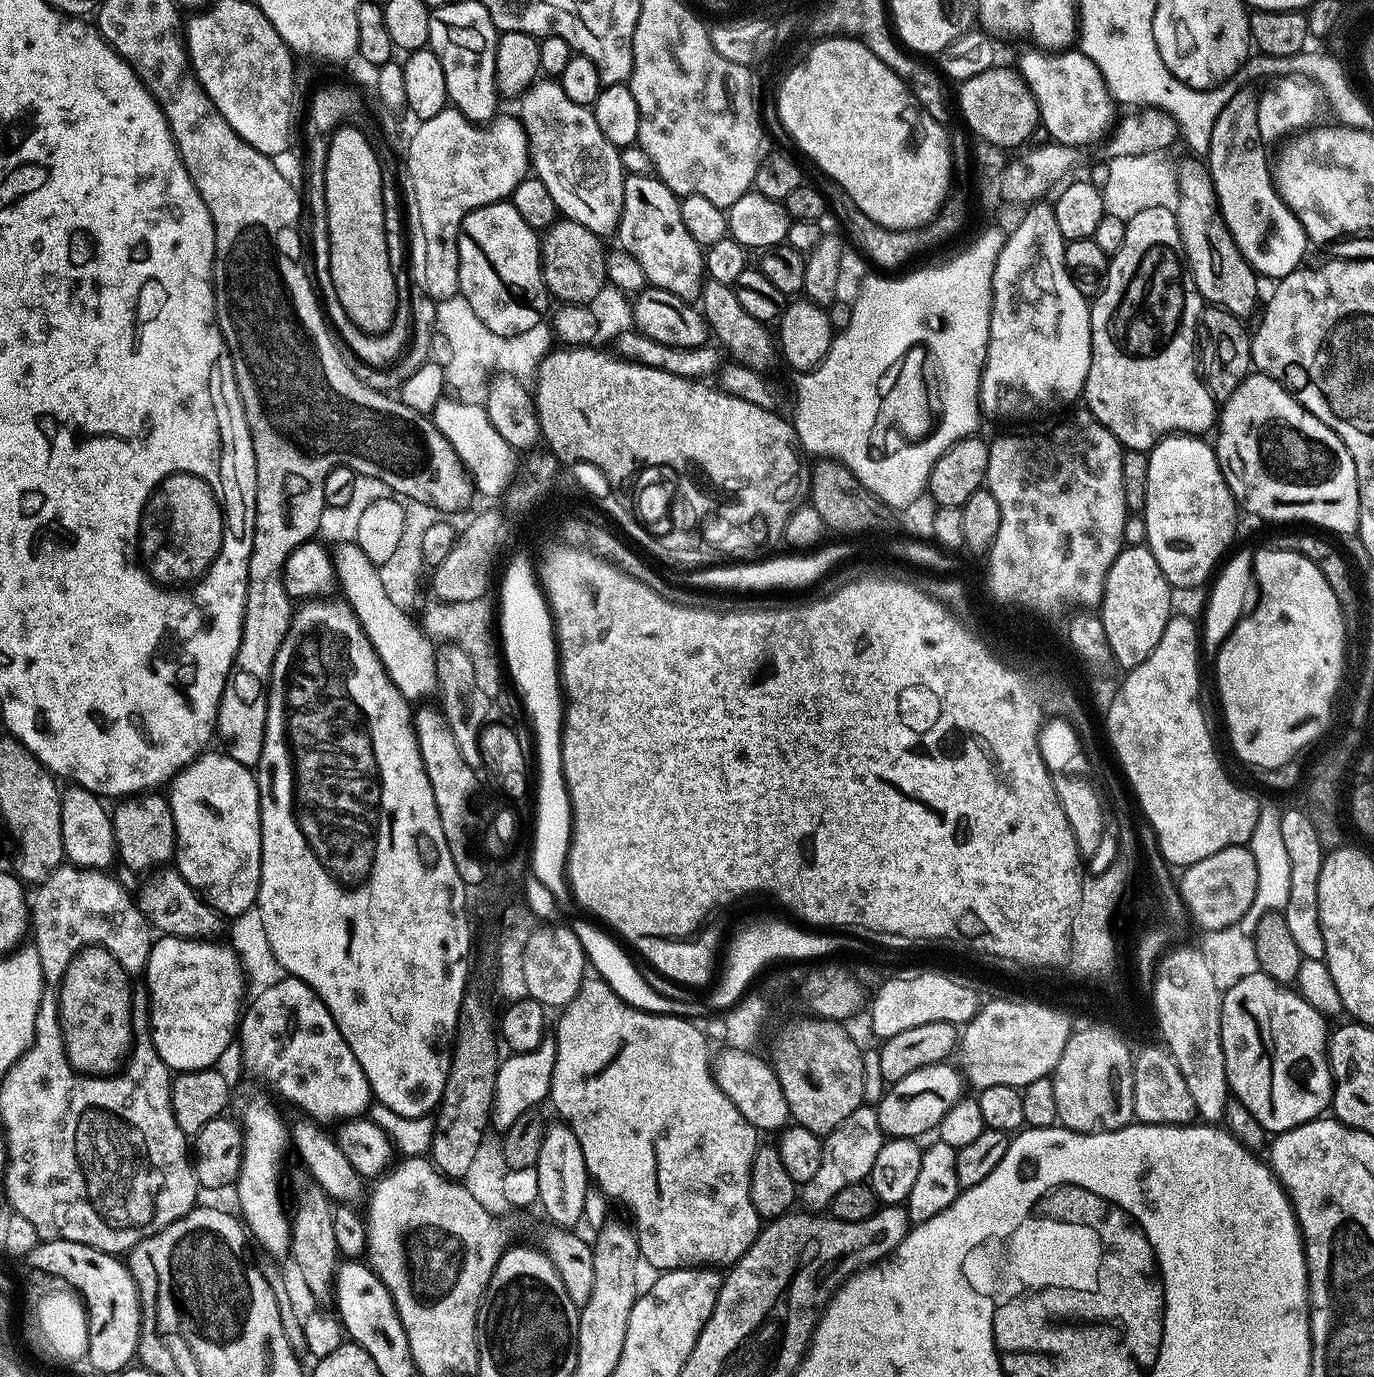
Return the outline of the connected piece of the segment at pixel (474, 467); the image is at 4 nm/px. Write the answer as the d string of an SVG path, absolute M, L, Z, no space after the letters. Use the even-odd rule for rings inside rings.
M441 398L430 413L430 418L436 423L438 431L452 441L458 458L464 461L465 468L472 475L472 483L479 495L481 492L484 496L499 497L508 491L518 472L518 452L509 446L502 434L498 434L498 430L494 430L487 407L479 403L467 404L453 398Z

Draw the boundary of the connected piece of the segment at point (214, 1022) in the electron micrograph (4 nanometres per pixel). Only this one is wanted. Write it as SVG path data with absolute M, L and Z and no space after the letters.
M161 935L155 941L150 950L150 958L146 969L146 987L148 990L148 1013L150 1014L150 1026L152 1027L152 1041L158 1050L158 1058L162 1058L162 1062L173 1073L197 1072L203 1068L215 1066L218 1058L222 1055L222 1050L226 1050L237 1039L238 1029L240 1026L240 1018L242 1009L246 1004L246 996L244 1000L244 990L246 992L245 968L241 964L241 960L236 955L235 950L227 943L215 944L217 941L212 938L185 938L182 936L166 936Z

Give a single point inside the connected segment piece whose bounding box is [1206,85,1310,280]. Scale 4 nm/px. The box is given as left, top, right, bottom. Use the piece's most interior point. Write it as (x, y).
(1268, 234)

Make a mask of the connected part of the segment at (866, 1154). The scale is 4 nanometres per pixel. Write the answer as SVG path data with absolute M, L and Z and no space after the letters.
M862 1106L846 1118L834 1131L823 1137L822 1163L814 1178L802 1186L802 1204L808 1210L824 1210L831 1205L838 1190L846 1190L846 1186L867 1181L872 1175L874 1158L878 1158L878 1150L882 1150L885 1142L884 1131L878 1126L878 1114L875 1107Z

